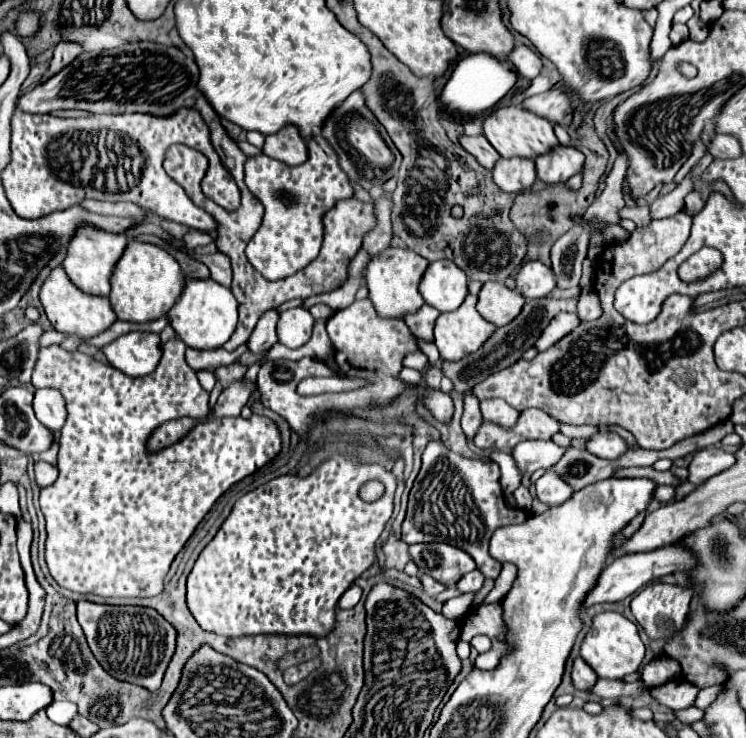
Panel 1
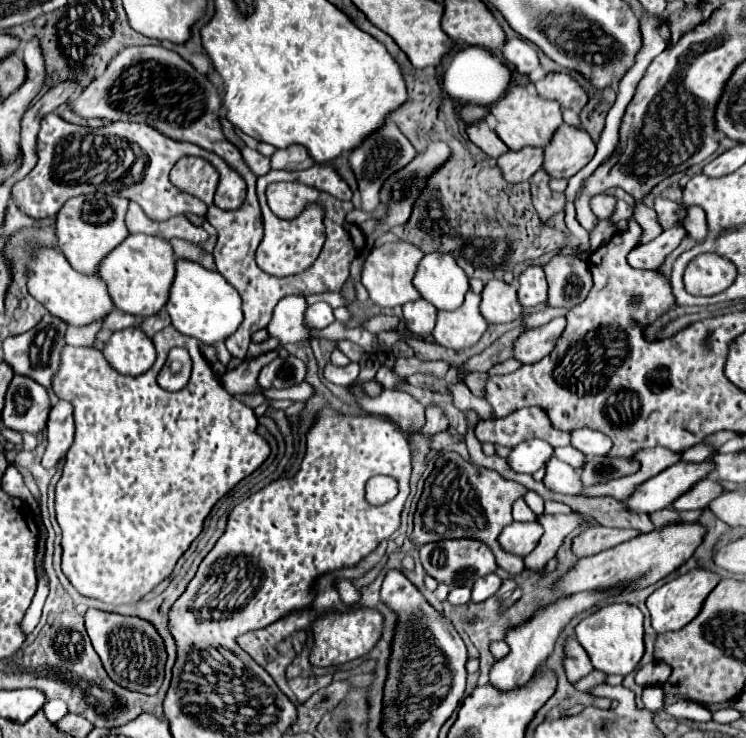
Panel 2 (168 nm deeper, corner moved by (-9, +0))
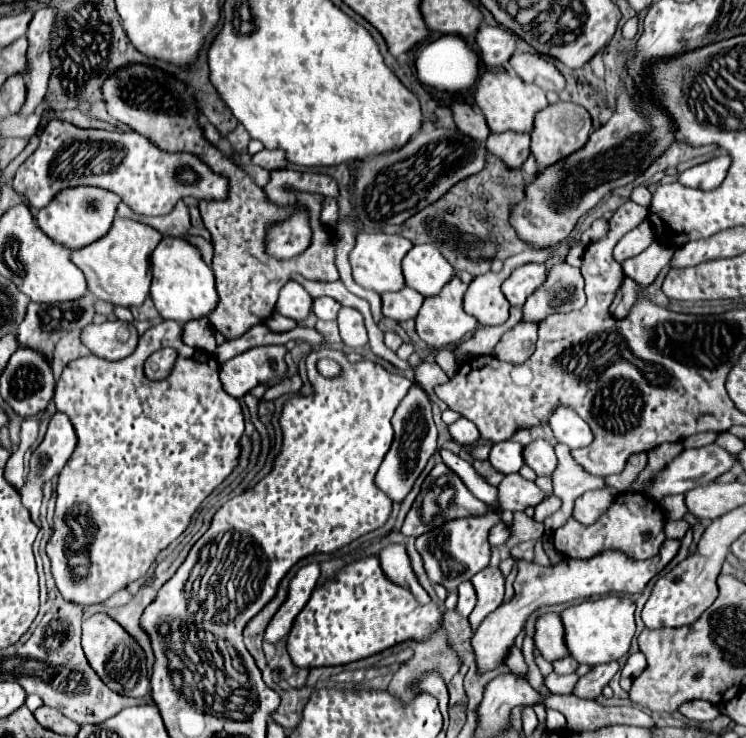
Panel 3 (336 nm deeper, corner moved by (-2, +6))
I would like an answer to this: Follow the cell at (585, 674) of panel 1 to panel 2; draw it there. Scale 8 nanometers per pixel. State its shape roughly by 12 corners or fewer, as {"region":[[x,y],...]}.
{"region":[[570,639],[564,661],[570,683],[590,675],[594,667],[576,639]]}

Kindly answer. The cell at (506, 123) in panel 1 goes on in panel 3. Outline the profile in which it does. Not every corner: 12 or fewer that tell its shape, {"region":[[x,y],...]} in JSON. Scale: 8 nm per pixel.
{"region":[[483,71],[473,99],[491,133],[531,133],[549,105],[509,71]]}

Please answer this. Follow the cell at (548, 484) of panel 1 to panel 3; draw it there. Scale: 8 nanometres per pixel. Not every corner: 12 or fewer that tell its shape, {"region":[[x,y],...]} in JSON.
{"region":[[545,439],[525,445],[525,465],[539,477],[557,465],[553,445]]}

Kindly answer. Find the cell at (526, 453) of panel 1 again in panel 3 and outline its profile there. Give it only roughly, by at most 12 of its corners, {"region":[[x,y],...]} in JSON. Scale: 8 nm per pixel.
{"region":[[503,441],[491,447],[489,463],[503,475],[523,465],[523,445]]}

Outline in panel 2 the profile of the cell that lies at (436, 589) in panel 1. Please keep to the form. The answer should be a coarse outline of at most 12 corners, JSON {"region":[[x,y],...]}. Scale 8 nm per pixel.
{"region":[[452,587],[448,601],[464,605],[470,601],[468,587]]}

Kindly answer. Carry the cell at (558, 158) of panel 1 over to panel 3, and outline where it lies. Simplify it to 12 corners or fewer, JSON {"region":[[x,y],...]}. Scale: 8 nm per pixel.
{"region":[[569,101],[535,117],[531,153],[541,167],[581,149],[591,117]]}

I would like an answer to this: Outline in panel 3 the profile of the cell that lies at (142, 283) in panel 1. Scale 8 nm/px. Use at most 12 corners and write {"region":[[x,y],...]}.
{"region":[[115,217],[71,261],[101,301],[149,297],[157,229]]}

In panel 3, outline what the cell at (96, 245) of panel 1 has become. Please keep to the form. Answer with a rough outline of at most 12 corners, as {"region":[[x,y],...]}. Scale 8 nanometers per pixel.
{"region":[[63,189],[35,219],[71,251],[109,231],[119,201]]}

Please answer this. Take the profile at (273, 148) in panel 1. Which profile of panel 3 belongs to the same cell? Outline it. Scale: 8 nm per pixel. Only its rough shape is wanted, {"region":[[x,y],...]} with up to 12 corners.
{"region":[[263,149],[251,157],[253,165],[275,171],[287,165],[281,149]]}

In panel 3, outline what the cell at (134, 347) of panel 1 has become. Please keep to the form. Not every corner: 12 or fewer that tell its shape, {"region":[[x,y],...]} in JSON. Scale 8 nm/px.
{"region":[[125,321],[87,325],[83,345],[97,357],[119,361],[137,347]]}

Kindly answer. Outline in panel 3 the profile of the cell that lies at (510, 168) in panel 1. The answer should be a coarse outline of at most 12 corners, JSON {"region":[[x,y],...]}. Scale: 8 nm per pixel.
{"region":[[489,133],[489,153],[519,169],[529,153],[527,133]]}

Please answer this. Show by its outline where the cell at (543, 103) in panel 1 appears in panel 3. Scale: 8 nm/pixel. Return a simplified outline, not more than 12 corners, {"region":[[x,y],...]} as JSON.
{"region":[[515,53],[509,65],[523,81],[559,93],[565,79],[539,53]]}

